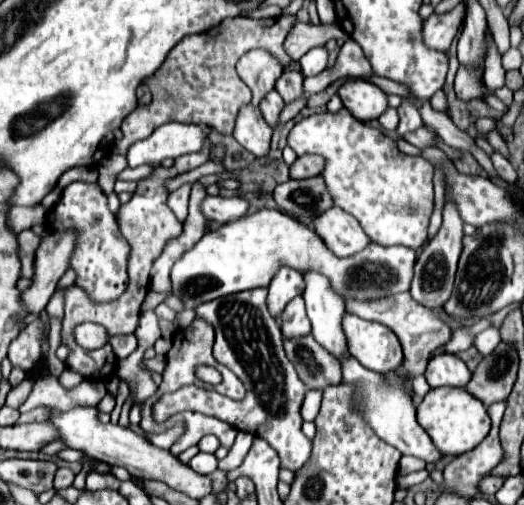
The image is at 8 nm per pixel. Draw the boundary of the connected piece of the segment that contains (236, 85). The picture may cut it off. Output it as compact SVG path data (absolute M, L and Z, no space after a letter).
M235 17L227 23L227 31L223 31L223 25L213 27L199 35L187 35L183 37L167 55L161 69L149 79L149 89L153 93L151 105L137 107L121 125L123 139L115 143L113 151L119 155L125 155L125 151L135 143L153 133L159 125L167 121L179 121L179 123L203 123L211 125L219 133L233 133L235 117L241 105L247 105L251 101L251 89L239 79L235 71L235 63L239 57L255 47L271 51L275 57L285 61L285 67L289 67L293 61L283 51L283 39L287 37L295 17L285 17L285 27L277 19L249 19L249 17Z

